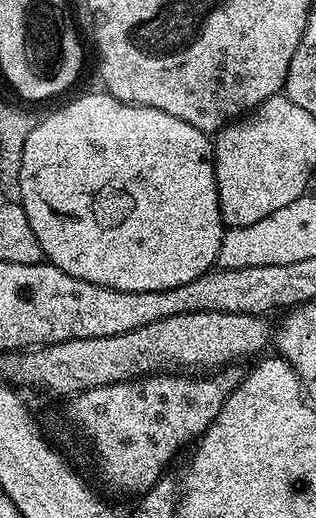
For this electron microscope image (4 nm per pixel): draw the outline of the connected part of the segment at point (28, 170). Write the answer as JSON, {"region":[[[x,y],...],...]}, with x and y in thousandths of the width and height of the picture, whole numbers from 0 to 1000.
{"region":[[[335,178],[263,181],[253,189],[206,199],[190,212],[168,214],[152,228],[127,226],[114,234],[104,255],[92,255],[92,270],[79,270],[79,293],[66,309],[66,396],[79,417],[92,417],[92,434],[130,469],[146,504],[193,517],[193,525],[218,525],[218,533],[282,541],[282,548],[396,564],[497,564],[598,548],[598,541],[623,541],[690,508],[693,481],[712,465],[712,438],[687,378],[680,284],[671,268],[639,251],[611,247],[611,239],[585,239],[585,232],[535,224],[535,216],[377,197]]]}

